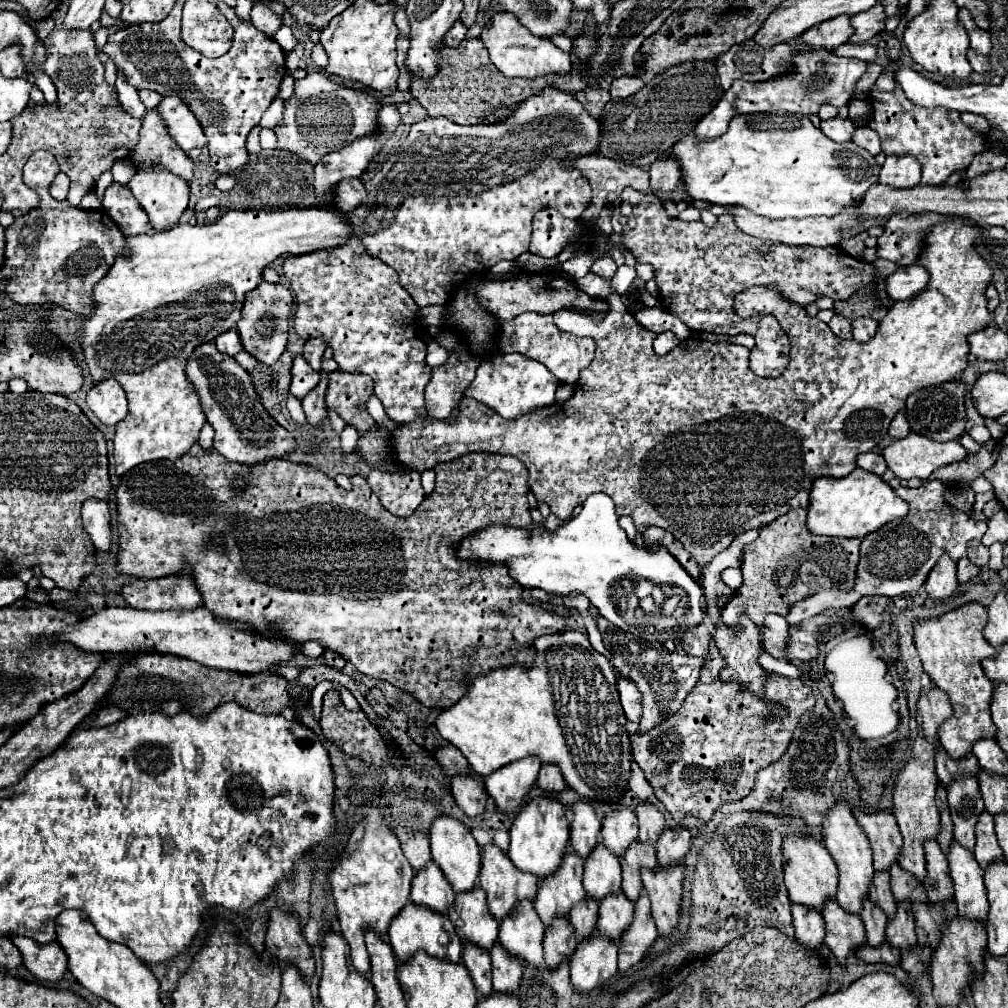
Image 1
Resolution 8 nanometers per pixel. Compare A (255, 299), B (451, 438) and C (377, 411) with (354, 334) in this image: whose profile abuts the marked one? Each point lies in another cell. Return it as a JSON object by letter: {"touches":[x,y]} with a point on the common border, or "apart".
{"A":{"touches":[291,321]},"B":{"touches":[414,420]},"C":{"touches":[385,410]}}

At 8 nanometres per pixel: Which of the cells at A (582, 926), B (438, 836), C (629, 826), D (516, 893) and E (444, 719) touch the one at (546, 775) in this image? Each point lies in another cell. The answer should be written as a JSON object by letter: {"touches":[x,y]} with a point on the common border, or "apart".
{"A":"apart","B":"apart","C":"apart","D":"apart","E":{"touches":[559,768]}}

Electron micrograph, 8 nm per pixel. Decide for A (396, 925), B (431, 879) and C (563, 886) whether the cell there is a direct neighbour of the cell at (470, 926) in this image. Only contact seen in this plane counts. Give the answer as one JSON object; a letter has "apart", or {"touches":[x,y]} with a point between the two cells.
{"A":{"touches":[454,927]},"B":{"touches":[452,903]},"C":"apart"}

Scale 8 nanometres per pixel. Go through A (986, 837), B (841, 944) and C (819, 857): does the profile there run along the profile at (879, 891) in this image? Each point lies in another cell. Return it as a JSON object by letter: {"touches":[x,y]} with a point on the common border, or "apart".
{"A":"apart","B":"apart","C":"apart"}

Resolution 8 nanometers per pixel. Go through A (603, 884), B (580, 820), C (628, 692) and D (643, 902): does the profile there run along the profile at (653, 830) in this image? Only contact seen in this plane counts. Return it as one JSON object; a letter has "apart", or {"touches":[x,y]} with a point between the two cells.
{"A":"apart","B":"apart","C":"apart","D":"apart"}

